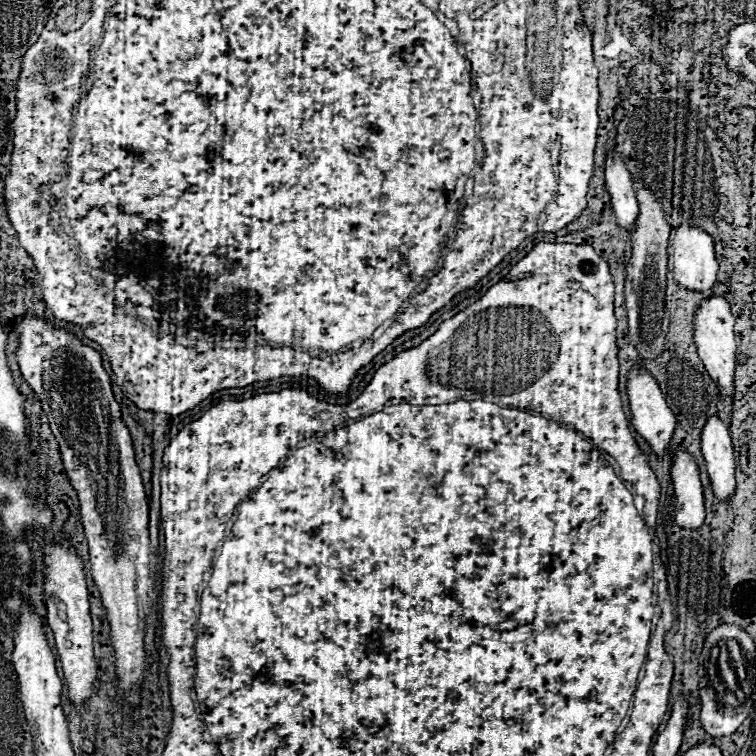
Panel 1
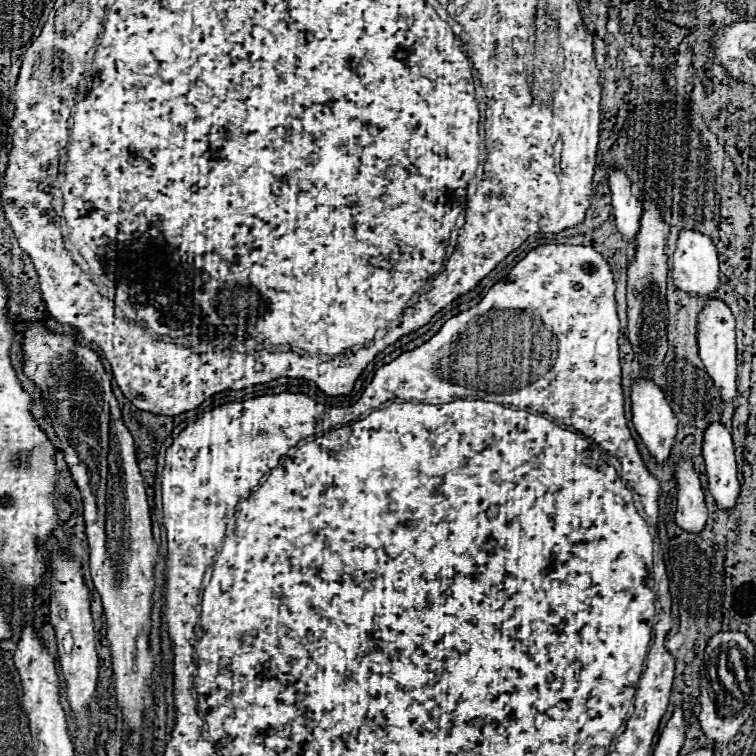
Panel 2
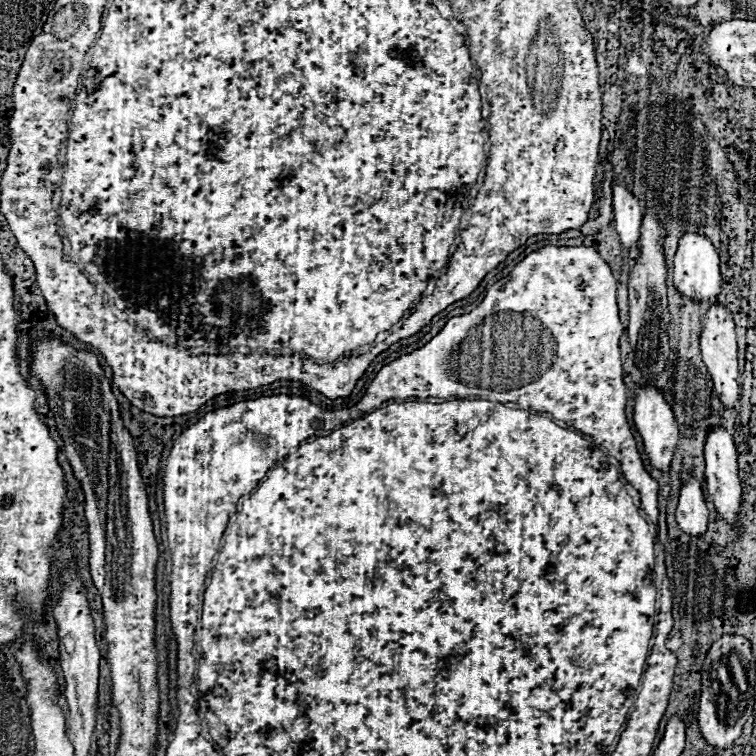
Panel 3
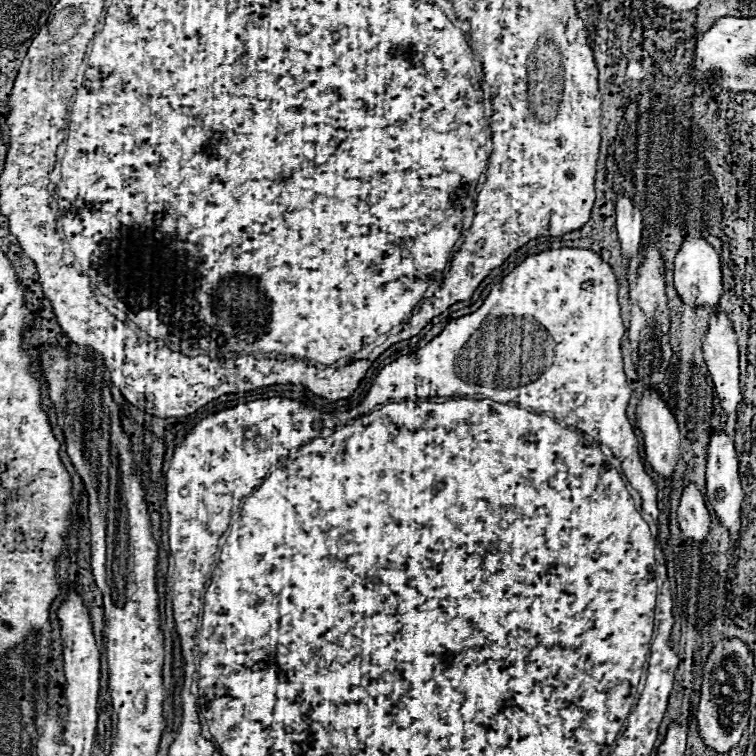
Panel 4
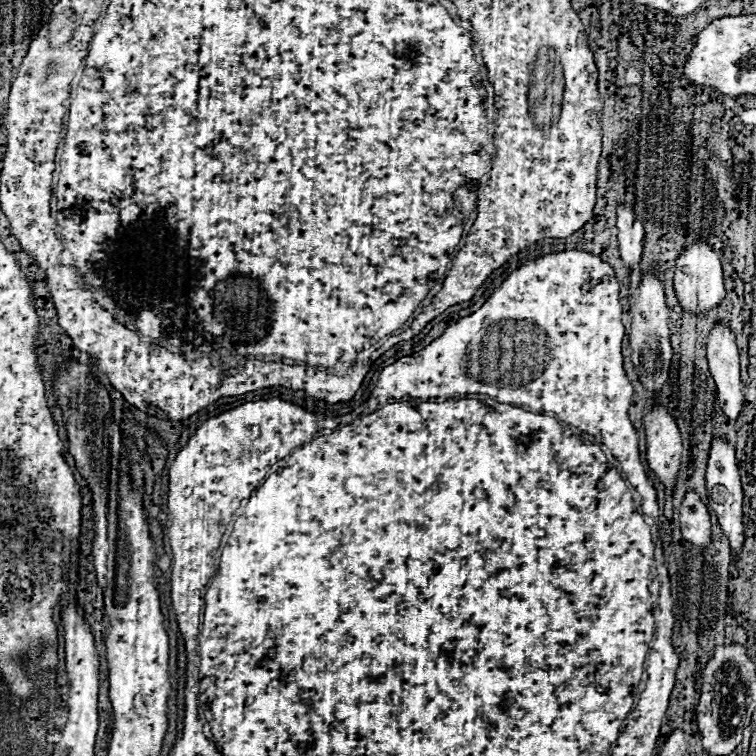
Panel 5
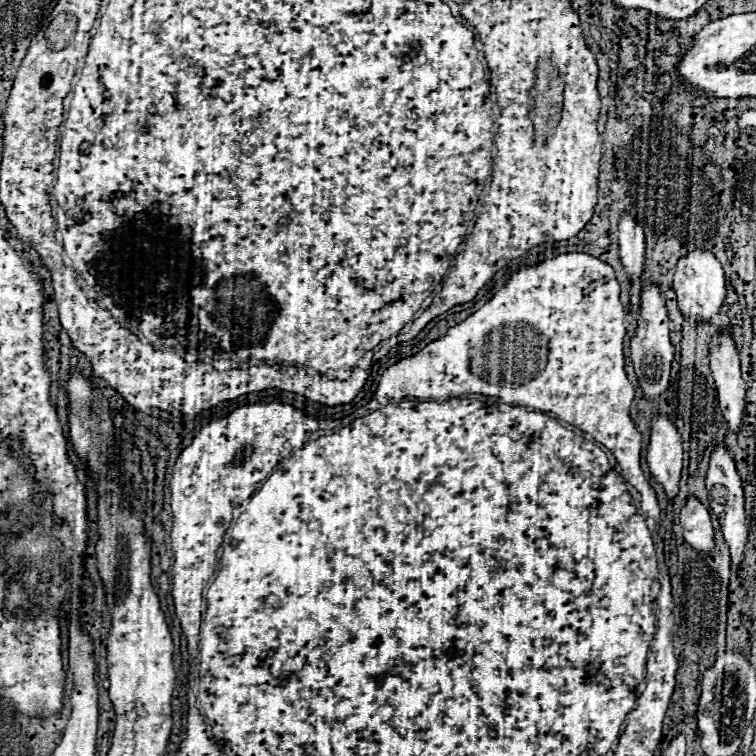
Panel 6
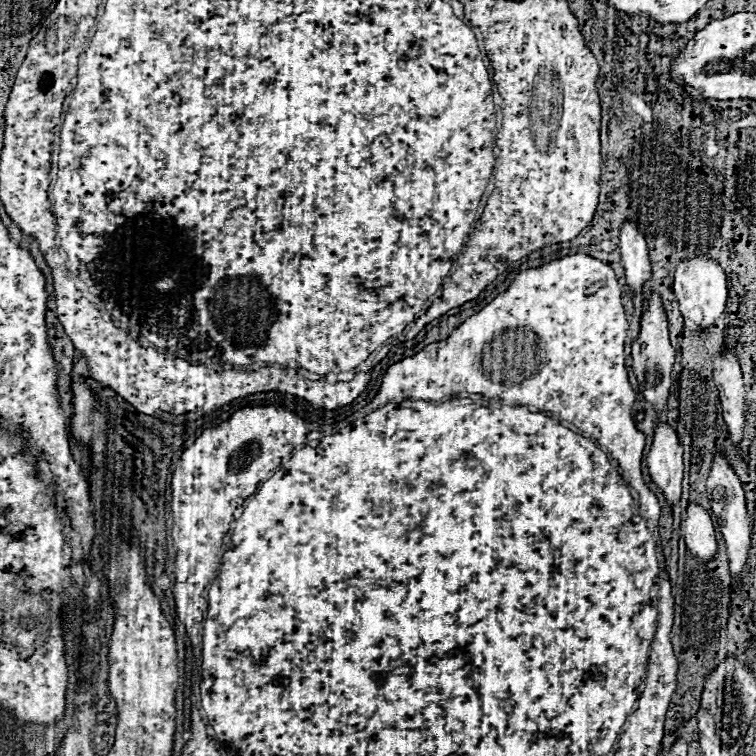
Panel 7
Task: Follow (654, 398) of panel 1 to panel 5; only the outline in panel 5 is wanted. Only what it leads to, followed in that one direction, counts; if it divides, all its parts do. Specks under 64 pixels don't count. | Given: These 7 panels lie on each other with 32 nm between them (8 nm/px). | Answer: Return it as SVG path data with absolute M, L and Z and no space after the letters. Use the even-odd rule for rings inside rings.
M654 400L652 402L650 412L644 418L644 426L646 426L646 460L650 470L656 474L656 478L664 484L664 488L668 490L668 494L674 494L676 488L676 478L678 478L678 470L680 470L680 456L682 456L682 438L678 432L676 422L672 420L672 416L658 406Z

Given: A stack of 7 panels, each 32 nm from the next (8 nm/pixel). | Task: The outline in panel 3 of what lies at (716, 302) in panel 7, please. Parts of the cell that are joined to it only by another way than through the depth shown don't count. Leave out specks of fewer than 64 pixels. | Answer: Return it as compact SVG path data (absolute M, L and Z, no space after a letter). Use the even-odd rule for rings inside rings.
M684 234L680 238L676 256L674 256L674 286L676 290L694 302L710 302L714 304L720 294L720 258L716 248L710 244L706 236L700 234Z

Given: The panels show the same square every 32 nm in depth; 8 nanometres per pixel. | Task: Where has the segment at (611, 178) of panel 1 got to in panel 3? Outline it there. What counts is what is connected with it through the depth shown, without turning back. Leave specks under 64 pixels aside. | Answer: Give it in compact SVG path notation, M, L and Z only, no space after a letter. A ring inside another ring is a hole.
M624 182L612 186L614 190L614 226L620 234L624 250L636 250L642 226L642 208L636 198L624 188Z

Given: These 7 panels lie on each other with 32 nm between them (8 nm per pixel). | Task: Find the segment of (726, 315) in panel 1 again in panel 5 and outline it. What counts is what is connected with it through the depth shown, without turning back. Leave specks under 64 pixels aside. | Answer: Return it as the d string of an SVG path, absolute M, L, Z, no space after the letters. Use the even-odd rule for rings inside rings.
M716 324L706 344L706 358L710 374L716 382L718 404L726 418L736 424L744 408L744 384L740 380L738 348L732 330L726 324Z

